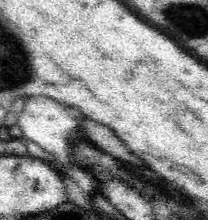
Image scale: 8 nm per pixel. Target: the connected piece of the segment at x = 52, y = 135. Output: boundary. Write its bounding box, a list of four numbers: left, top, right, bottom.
[16,96,77,165]

